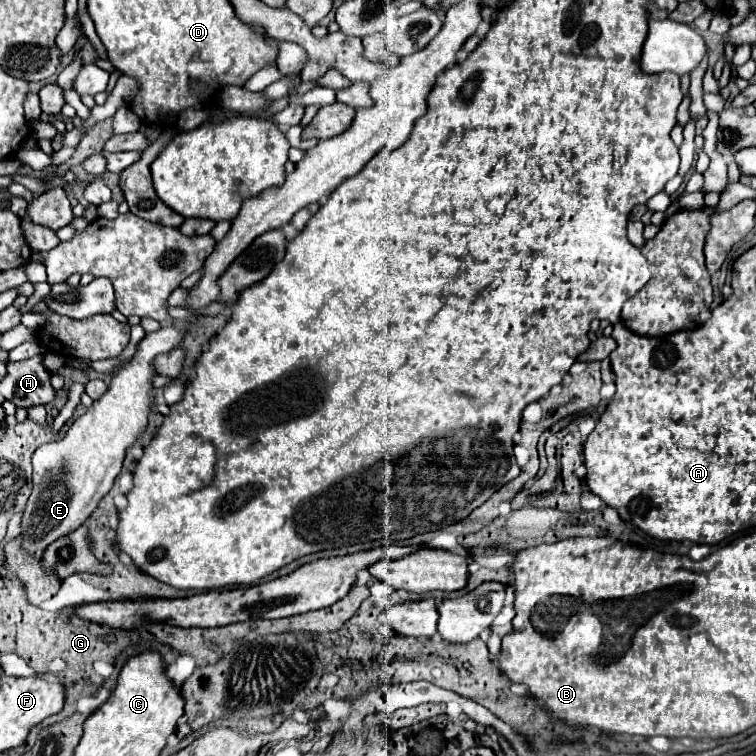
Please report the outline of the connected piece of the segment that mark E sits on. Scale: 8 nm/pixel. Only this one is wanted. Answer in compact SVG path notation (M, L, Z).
M172 321L160 331L146 335L140 341L132 361L128 361L114 373L108 391L70 425L64 439L40 445L36 449L32 457L32 493L20 523L24 553L40 559L50 543L70 535L74 529L84 525L100 499L110 491L116 475L122 469L126 449L136 441L140 433L146 431L148 425L148 413L152 403L150 381L156 375L152 359L158 353L174 349L180 343L182 335L184 331L178 321Z

